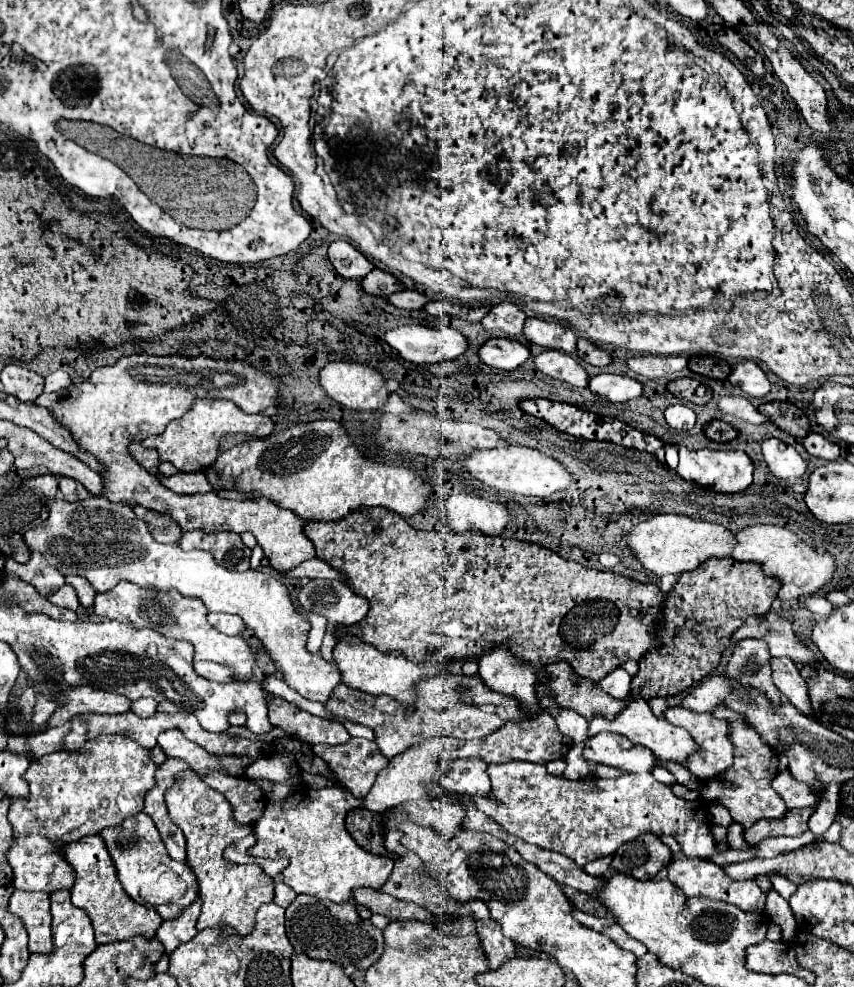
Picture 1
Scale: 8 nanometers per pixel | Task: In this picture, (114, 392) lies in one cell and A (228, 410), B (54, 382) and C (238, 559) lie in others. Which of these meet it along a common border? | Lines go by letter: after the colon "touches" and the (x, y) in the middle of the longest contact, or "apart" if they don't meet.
A: touches (191, 406)
B: touches (58, 390)
C: touches (211, 532)

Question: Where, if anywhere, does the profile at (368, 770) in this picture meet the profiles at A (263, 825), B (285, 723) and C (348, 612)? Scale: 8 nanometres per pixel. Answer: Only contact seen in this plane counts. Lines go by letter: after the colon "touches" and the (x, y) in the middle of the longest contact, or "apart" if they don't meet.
A: touches (349, 790)
B: touches (331, 744)
C: apart

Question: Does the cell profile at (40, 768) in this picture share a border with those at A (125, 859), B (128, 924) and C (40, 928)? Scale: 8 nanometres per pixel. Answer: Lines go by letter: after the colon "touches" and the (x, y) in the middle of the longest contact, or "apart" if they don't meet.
A: touches (121, 822)
B: touches (68, 861)
C: touches (32, 890)

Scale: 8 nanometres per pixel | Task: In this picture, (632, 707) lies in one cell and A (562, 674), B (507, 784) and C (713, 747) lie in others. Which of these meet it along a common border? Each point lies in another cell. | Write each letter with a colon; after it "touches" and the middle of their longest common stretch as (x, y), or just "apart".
A: touches (607, 718)
B: touches (630, 742)
C: touches (690, 736)

